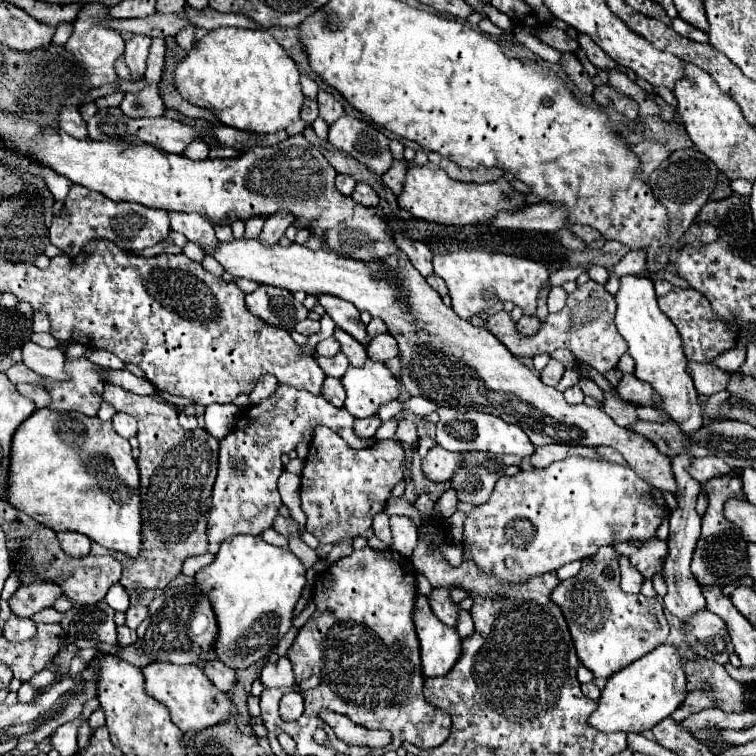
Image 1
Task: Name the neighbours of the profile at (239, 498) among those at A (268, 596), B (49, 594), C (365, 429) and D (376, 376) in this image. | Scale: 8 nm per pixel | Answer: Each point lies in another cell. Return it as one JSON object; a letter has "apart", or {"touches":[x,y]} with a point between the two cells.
{"A":{"touches":[234,536]},"B":"apart","C":{"touches":[356,432]},"D":{"touches":[349,412]}}

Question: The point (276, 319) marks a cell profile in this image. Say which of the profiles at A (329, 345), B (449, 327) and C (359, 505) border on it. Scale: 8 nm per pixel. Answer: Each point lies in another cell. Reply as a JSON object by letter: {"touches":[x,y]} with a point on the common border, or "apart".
{"A":"apart","B":{"touches":[276,286]},"C":"apart"}

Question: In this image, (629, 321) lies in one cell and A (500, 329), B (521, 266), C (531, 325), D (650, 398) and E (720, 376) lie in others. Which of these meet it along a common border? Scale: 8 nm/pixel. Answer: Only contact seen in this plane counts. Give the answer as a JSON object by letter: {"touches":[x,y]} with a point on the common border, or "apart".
{"A":{"touches":[617,327]},"B":"apart","C":"apart","D":{"touches":[650,387]},"E":{"touches":[692,378]}}

